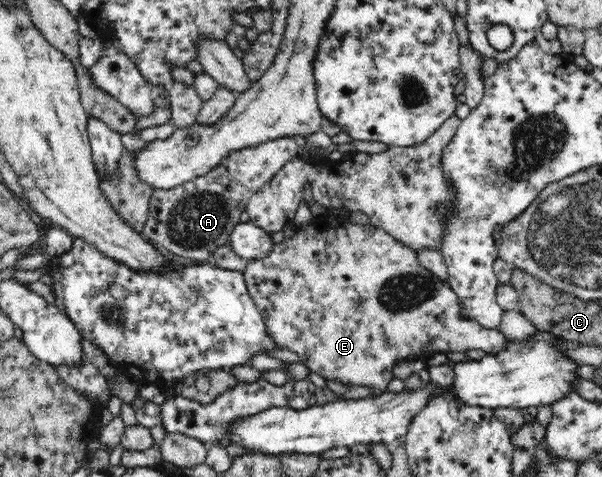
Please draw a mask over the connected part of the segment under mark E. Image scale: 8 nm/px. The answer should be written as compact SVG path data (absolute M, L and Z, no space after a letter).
M313 219L310 224L301 227L292 238L284 239L281 243L275 244L273 249L260 260L250 260L247 262L244 273L247 288L256 306L259 308L263 316L267 331L279 348L289 349L299 355L303 364L310 371L314 371L325 379L338 379L347 385L369 385L373 387L374 395L388 391L388 383L393 379L393 367L401 361L401 359L409 359L409 357L418 357L421 353L426 353L427 349L430 354L435 352L447 351L467 351L467 349L480 349L486 354L499 353L503 351L509 341L504 333L500 330L485 330L480 323L472 320L465 315L459 296L453 292L453 289L447 282L443 282L436 275L433 275L429 269L423 267L418 260L416 251L407 247L404 243L397 241L391 237L383 228L377 227L371 223L360 225L352 223L347 219Z

